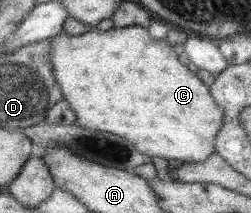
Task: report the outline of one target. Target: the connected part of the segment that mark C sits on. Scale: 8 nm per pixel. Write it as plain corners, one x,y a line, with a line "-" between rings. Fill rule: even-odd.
123,26
119,28
111,27
106,31
98,30
91,27
85,34
79,36
69,36
65,32
61,32
51,37
51,48
49,48
49,63
51,63
51,71
55,75
57,87
61,89
61,96
69,108
75,113
75,123
79,127
91,128
91,130
101,130
101,132
113,132
117,136
127,138
129,142
133,142
135,150
141,155
152,158
162,158
165,160
177,160
183,163
201,163
202,160
208,158
215,153
214,142
216,140
217,130
221,128
223,122
223,109
213,101
208,86
195,75
194,69
190,66
184,66
177,61
178,48
172,47
165,40
156,41
149,36
146,28
142,26

